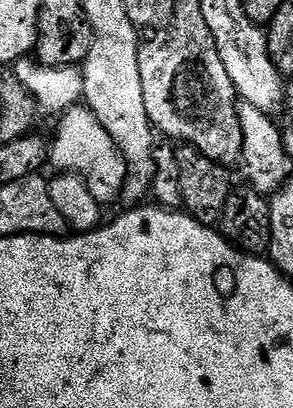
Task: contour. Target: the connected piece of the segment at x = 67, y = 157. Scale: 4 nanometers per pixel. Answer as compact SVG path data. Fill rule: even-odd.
M88 106L70 108L62 116L58 129L54 132L54 140L50 144L49 163L59 164L61 171L66 174L80 176L88 186L92 198L106 206L109 200L118 200L123 186L126 184L126 160L122 156L122 149L118 142L108 134L96 118L96 114Z

